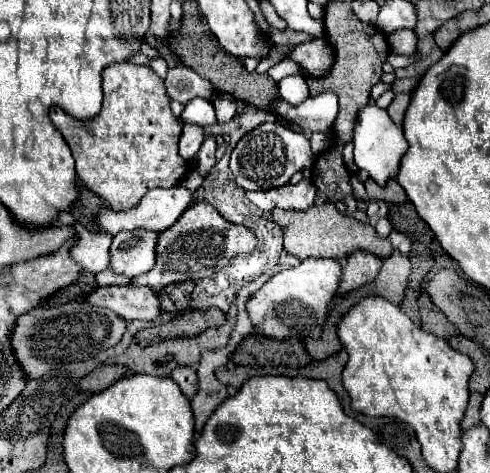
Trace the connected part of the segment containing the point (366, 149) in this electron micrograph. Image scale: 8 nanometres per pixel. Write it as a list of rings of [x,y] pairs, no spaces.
[[[365,105],[359,111],[355,131],[353,131],[353,143],[355,143],[355,165],[361,171],[367,171],[371,179],[377,183],[387,183],[389,177],[397,175],[399,161],[407,151],[407,141],[403,137],[403,129],[395,123],[391,123],[385,109],[379,109],[377,105]]]

